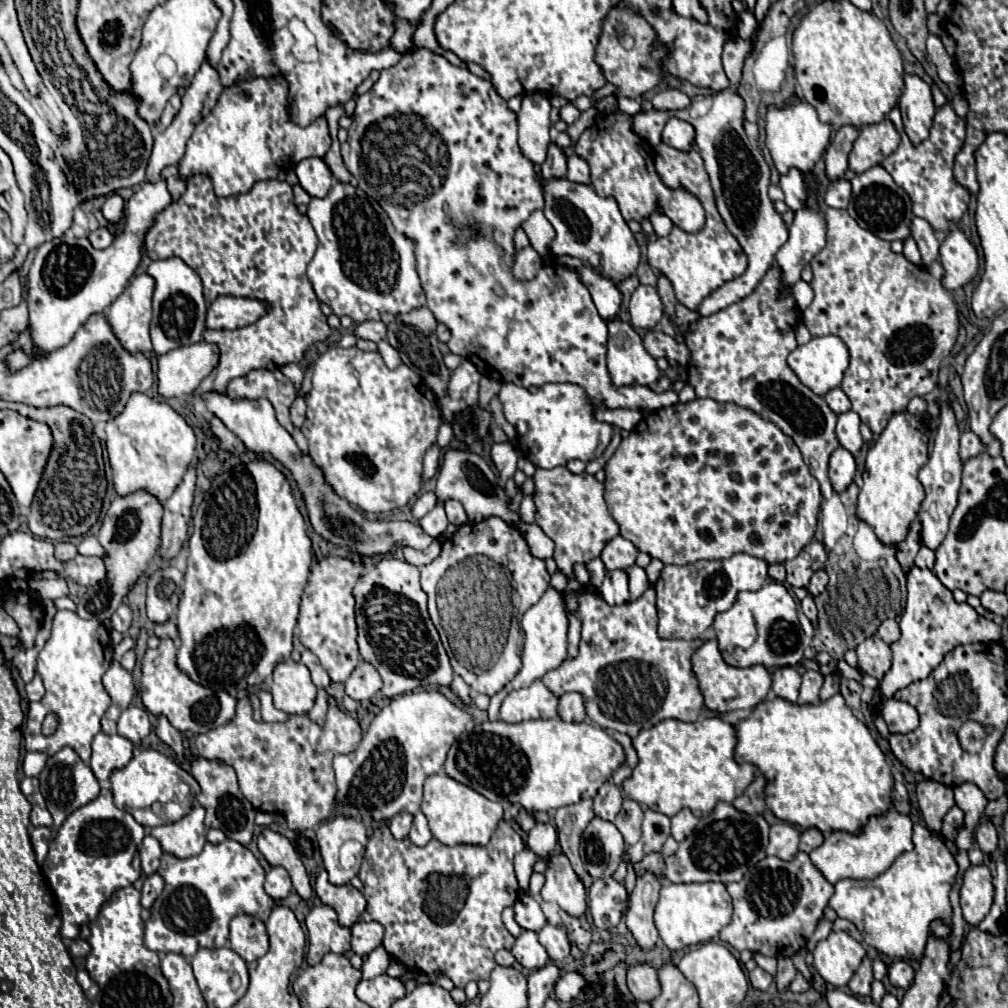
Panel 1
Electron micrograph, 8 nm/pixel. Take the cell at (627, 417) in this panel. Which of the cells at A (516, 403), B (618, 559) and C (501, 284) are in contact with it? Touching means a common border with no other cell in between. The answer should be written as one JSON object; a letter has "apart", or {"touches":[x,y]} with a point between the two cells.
{"A":{"touches":[602,420]},"B":"apart","C":{"touches":[621,408]}}

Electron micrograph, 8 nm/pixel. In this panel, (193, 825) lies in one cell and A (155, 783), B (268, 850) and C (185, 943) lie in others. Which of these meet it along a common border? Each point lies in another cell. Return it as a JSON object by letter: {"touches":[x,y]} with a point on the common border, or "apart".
{"A":{"touches":[176,820]},"B":"apart","C":{"touches":[185,857]}}

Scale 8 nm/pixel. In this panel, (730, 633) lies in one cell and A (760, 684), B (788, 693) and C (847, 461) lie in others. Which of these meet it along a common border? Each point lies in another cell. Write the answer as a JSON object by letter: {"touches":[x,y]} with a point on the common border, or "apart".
{"A":{"touches":[733,665]},"B":{"touches":[784,666]},"C":"apart"}

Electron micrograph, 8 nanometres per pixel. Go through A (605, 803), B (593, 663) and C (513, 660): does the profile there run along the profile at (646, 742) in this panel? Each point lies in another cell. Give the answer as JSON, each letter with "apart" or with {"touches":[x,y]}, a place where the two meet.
{"A":{"touches":[622,792]},"B":{"touches":[665,719]},"C":"apart"}

